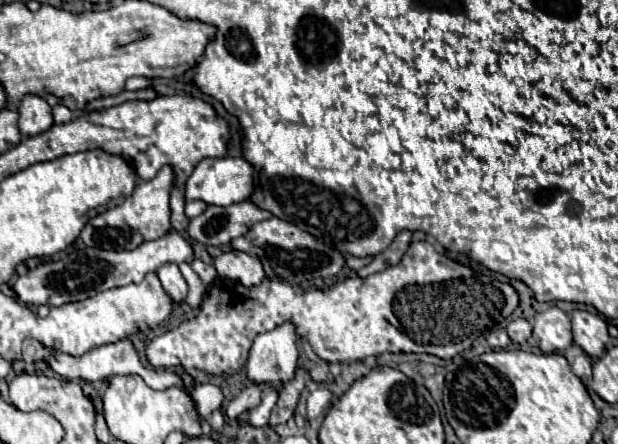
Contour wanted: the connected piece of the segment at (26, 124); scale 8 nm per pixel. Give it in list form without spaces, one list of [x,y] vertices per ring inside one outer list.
[[[25,95],[21,99],[17,111],[19,111],[19,131],[25,137],[39,135],[53,125],[51,107],[39,95]]]

